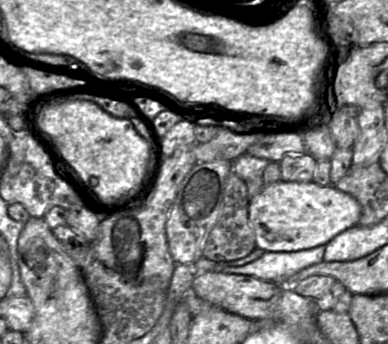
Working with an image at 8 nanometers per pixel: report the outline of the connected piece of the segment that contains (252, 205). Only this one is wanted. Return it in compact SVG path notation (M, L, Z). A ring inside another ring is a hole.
M280 180L264 186L260 193L250 198L248 215L255 233L257 248L267 252L299 251L326 245L339 233L358 225L361 206L353 196L337 189L335 185L322 186L314 181L288 182Z

